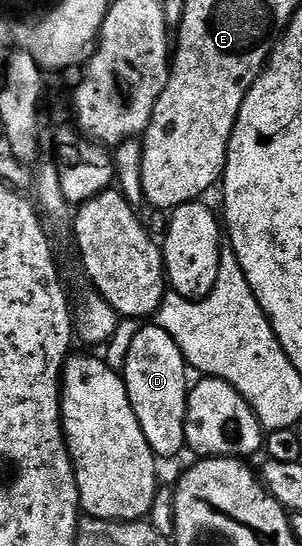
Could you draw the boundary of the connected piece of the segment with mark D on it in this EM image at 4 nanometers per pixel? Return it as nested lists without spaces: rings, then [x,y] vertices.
[[[156,325],[142,326],[135,333],[125,358],[123,378],[135,409],[135,417],[139,417],[143,437],[147,437],[147,445],[151,445],[154,455],[162,460],[186,450],[185,414],[191,386],[188,374],[190,372],[179,345],[175,345],[175,341],[163,328]]]

